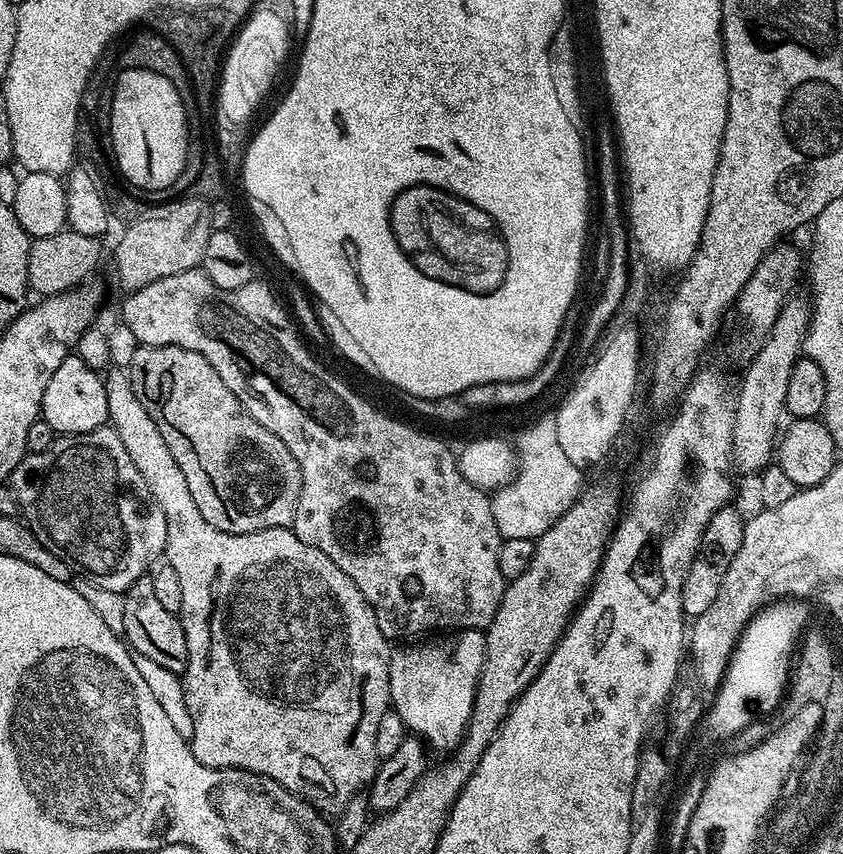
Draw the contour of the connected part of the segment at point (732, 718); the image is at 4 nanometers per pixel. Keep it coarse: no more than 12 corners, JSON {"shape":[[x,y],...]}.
{"shape":[[781,598],[744,627],[704,713],[724,741],[777,711],[807,599]]}

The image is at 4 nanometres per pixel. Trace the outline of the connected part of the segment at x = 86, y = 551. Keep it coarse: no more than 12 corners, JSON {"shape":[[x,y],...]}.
{"shape":[[111,426],[12,472],[50,554],[123,594],[166,514]]}

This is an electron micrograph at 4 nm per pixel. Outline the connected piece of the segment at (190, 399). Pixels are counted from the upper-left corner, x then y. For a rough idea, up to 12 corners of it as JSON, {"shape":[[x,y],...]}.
{"shape":[[194,350],[127,366],[190,498],[230,534],[291,528],[300,467]]}

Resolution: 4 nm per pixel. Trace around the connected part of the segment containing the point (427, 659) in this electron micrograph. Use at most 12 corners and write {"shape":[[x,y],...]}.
{"shape":[[461,628],[390,658],[391,707],[429,749],[468,729],[486,638]]}

